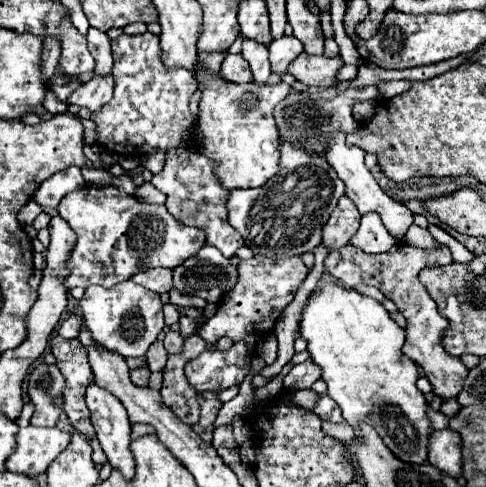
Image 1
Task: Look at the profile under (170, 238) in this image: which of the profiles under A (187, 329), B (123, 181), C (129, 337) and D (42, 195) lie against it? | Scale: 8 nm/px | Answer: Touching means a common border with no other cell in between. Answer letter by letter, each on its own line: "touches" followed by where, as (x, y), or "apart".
A: apart
B: touches (122, 190)
C: touches (108, 287)
D: touches (68, 192)

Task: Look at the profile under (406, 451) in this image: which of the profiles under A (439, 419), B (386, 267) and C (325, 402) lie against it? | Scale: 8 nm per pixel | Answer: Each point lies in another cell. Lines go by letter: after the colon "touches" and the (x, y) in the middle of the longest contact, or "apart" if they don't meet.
A: touches (429, 418)
B: touches (406, 354)
C: touches (337, 405)

